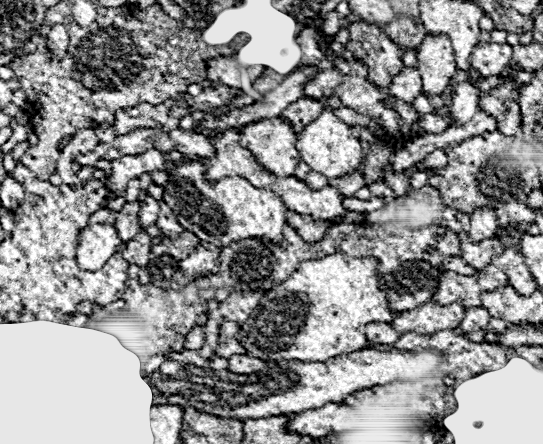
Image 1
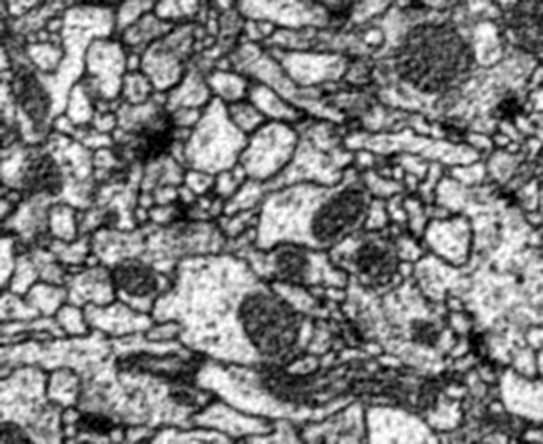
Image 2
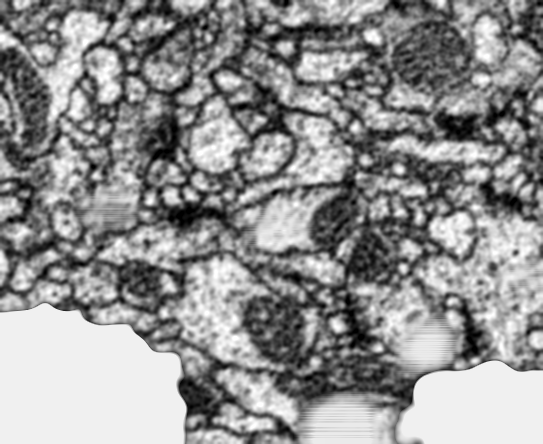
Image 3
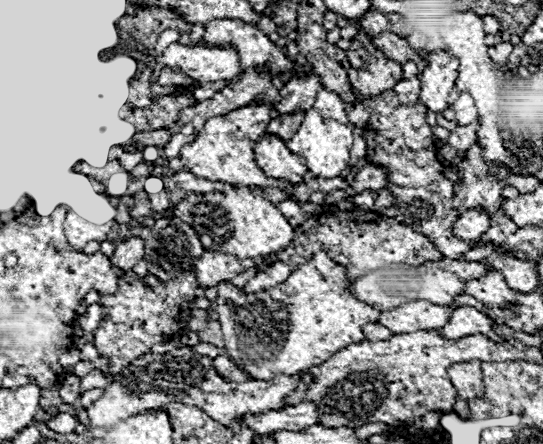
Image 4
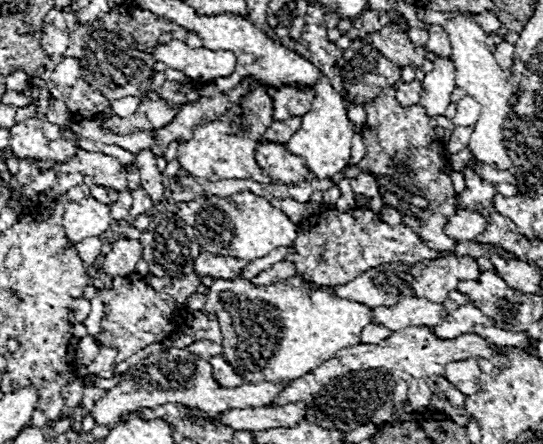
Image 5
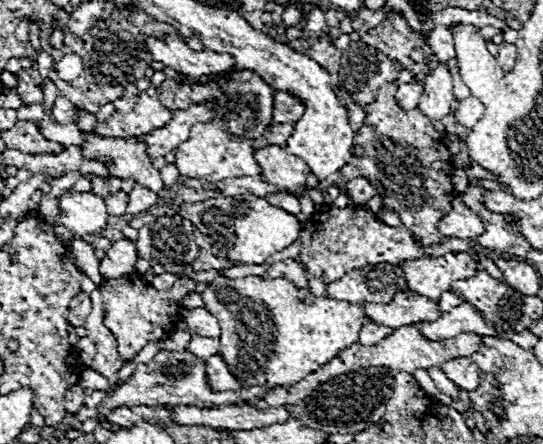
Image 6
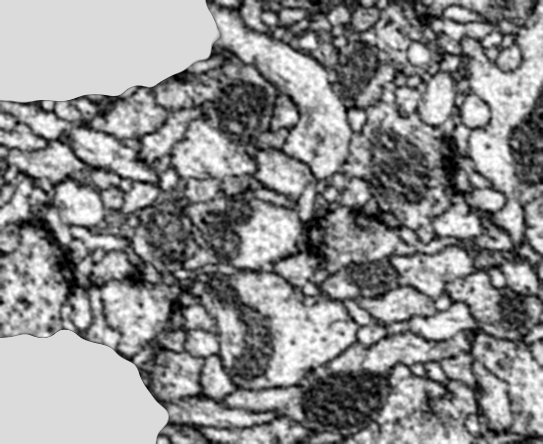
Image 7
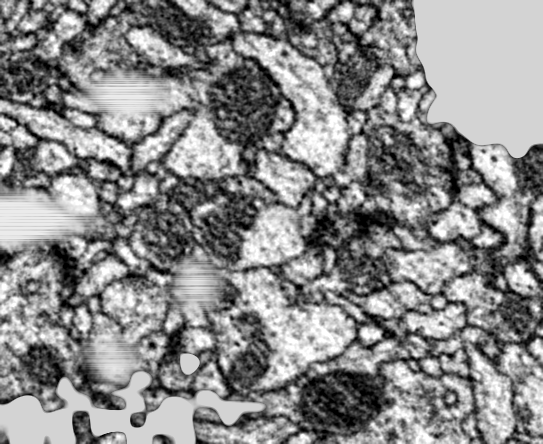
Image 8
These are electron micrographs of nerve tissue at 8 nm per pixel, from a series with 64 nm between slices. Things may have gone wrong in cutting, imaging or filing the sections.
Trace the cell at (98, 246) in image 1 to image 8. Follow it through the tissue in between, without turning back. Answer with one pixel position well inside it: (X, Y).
(73, 194)

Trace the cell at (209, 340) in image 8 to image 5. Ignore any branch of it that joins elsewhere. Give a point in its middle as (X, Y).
(207, 349)

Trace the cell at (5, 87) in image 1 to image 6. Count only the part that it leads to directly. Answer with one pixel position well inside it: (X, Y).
(2, 121)

